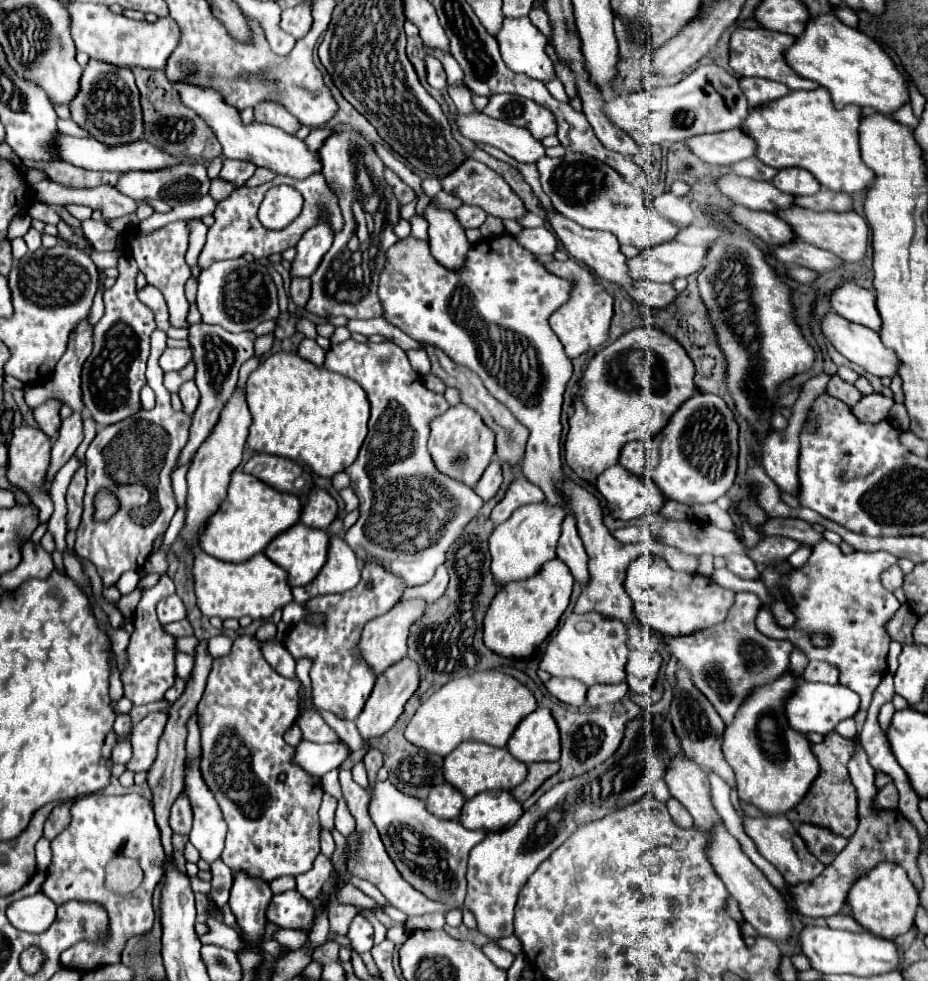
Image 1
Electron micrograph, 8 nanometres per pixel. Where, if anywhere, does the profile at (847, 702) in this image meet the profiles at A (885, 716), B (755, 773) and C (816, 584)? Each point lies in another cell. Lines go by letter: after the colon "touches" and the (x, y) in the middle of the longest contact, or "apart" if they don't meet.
A: apart
B: touches (783, 710)
C: touches (852, 691)

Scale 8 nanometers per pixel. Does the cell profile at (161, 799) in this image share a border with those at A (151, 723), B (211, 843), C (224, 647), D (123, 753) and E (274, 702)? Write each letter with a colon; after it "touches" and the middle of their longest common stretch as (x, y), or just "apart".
A: touches (158, 742)
B: touches (184, 778)
C: touches (208, 650)
D: apart
E: touches (205, 686)

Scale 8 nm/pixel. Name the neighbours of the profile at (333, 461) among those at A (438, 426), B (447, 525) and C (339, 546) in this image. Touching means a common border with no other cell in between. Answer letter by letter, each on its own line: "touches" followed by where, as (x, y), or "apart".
A: apart
B: touches (369, 407)
C: apart

